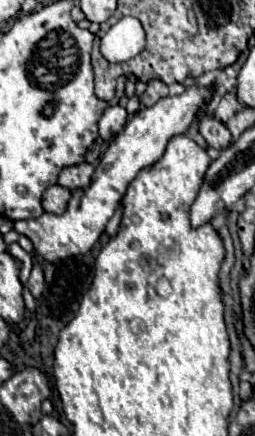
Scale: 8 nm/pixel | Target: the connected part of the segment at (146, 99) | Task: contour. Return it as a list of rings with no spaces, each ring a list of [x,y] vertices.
[[[152,80],[152,82],[148,82],[148,88],[146,88],[146,92],[142,94],[140,102],[142,102],[144,106],[152,106],[154,102],[158,102],[158,100],[164,98],[164,96],[168,96],[168,86],[166,86],[164,82],[160,82],[160,80]]]

